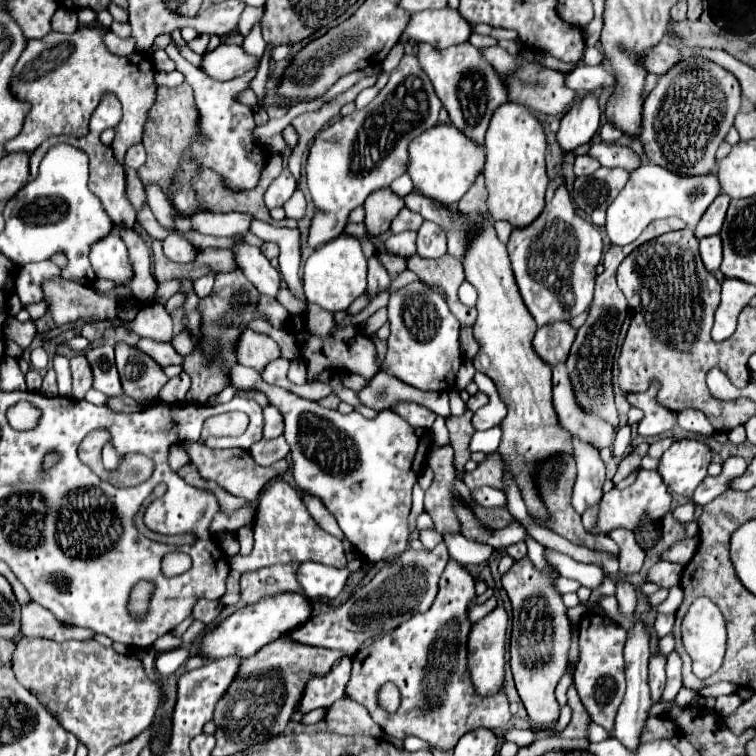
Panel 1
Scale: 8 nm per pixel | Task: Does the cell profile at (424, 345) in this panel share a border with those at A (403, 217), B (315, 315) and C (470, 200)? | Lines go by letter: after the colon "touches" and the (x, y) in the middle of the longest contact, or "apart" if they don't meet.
A: apart
B: apart
C: apart

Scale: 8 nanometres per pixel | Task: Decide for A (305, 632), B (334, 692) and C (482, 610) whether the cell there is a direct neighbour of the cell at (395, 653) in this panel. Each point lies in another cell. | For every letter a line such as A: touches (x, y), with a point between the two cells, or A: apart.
A: touches (423, 611)
B: touches (347, 682)
C: touches (467, 613)

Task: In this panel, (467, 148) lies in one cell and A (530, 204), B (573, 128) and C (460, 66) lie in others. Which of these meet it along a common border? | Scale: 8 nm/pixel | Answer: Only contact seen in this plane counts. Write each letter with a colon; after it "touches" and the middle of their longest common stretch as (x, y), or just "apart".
A: touches (484, 158)
B: apart
C: touches (465, 135)

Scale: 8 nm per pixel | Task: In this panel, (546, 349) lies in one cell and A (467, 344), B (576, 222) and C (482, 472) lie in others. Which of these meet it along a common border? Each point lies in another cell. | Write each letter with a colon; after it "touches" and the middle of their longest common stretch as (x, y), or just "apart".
A: apart
B: touches (553, 321)
C: apart

